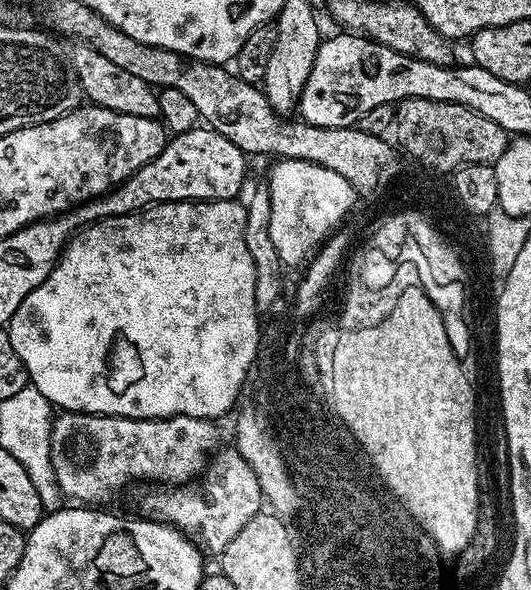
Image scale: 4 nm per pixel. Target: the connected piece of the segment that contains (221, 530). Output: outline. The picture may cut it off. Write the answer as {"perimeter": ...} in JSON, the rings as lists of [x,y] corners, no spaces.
{"perimeter":[[[233,447],[224,448],[213,453],[208,468],[208,473],[214,479],[214,493],[210,500],[205,500],[201,490],[195,486],[154,486],[151,492],[142,496],[142,508],[146,511],[143,513],[149,519],[177,528],[206,554],[221,554],[228,542],[232,542],[232,538],[236,538],[236,534],[240,534],[250,519],[264,508],[260,482],[256,482],[252,466],[248,466],[248,462],[244,462],[242,455]]]}

